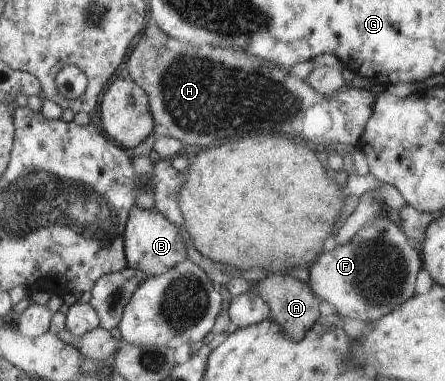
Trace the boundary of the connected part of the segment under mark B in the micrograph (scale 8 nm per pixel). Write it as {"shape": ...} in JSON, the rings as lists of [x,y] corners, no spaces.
{"shape":[[[134,205],[129,212],[124,229],[124,254],[129,268],[135,268],[148,276],[159,275],[173,269],[188,257],[179,221],[170,222],[156,208],[140,208]]]}

